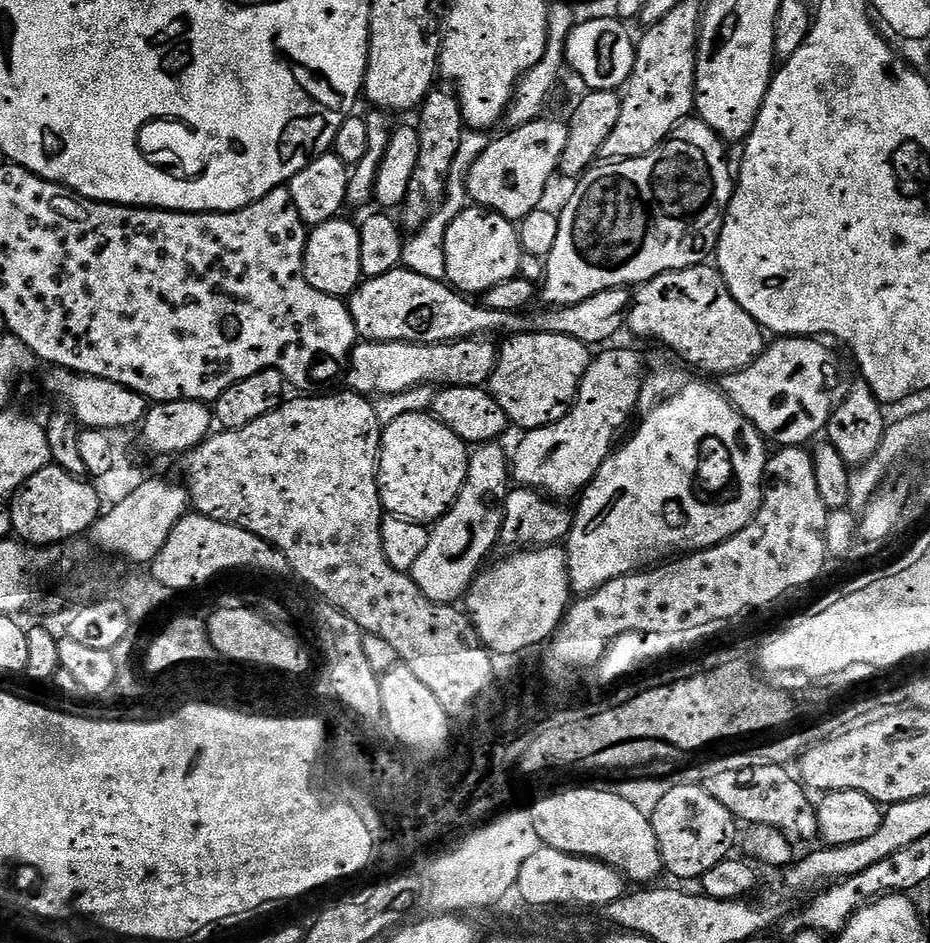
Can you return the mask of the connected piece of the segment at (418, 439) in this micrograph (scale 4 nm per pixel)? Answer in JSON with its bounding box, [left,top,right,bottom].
[378,412,469,522]

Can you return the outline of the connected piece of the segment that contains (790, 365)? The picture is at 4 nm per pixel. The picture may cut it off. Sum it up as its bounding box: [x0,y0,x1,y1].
[723,336,838,448]

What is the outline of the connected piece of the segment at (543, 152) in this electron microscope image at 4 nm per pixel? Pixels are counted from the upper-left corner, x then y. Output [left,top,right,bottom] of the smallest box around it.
[466,118,568,222]

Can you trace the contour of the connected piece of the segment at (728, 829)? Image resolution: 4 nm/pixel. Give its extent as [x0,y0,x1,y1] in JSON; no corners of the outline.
[650,783,738,881]

